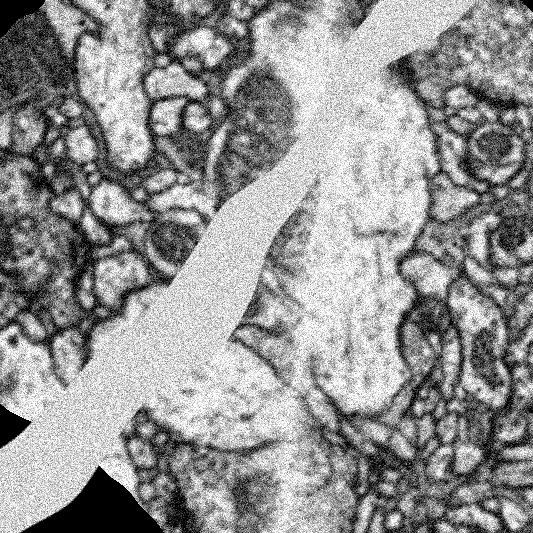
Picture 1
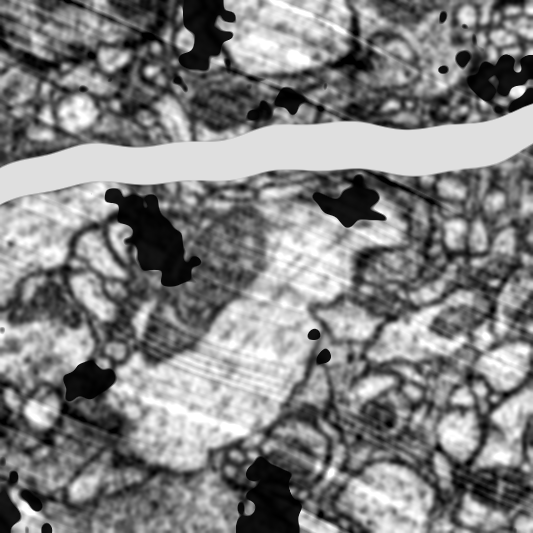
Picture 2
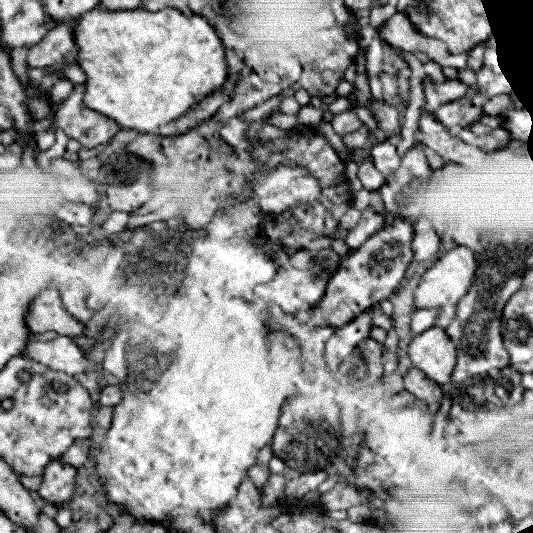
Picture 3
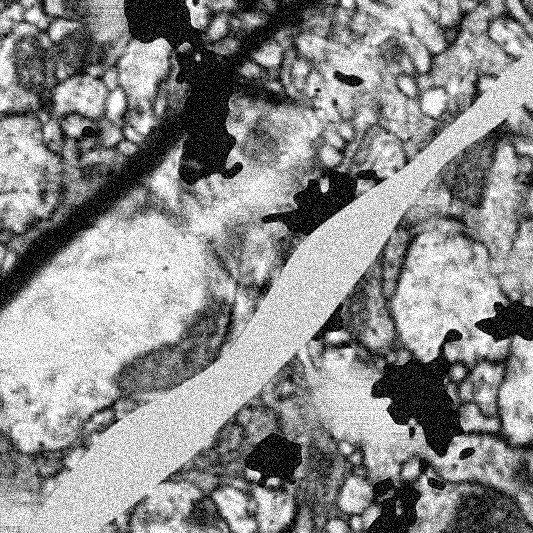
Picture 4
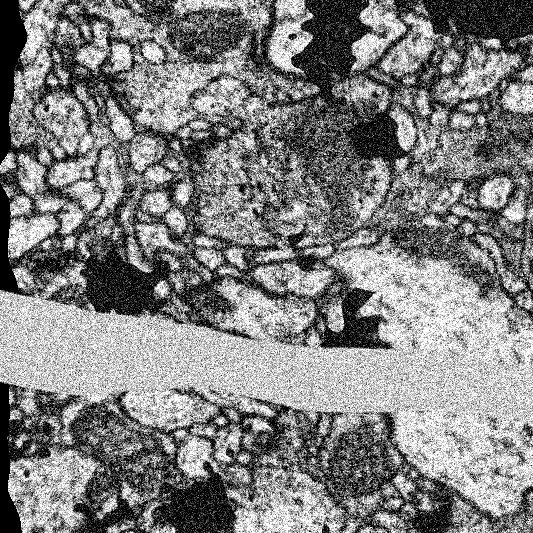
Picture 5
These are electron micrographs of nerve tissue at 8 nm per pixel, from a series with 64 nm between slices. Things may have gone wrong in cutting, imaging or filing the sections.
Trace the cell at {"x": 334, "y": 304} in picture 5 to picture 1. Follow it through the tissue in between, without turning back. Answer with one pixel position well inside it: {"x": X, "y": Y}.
{"x": 452, "y": 200}

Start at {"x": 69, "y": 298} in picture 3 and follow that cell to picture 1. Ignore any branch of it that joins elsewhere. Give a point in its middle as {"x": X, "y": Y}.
{"x": 165, "y": 120}

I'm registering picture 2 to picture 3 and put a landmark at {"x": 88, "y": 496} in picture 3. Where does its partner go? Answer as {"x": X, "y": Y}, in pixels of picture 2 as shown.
{"x": 65, "y": 438}

